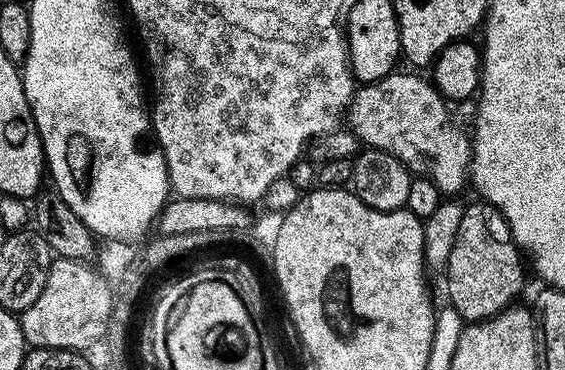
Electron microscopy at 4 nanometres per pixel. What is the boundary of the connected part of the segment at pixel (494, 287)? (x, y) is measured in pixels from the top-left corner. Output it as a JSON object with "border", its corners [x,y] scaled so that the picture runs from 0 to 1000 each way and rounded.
{"border":[[[842,549],[844,554],[821,557],[812,624],[805,635],[805,657],[798,668],[795,711],[784,730],[788,770],[795,778],[793,822],[812,841],[812,851],[823,873],[841,868],[860,868],[865,857],[874,857],[878,846],[887,846],[899,835],[903,824],[917,811],[922,778],[929,770],[929,727],[922,719],[926,705],[924,676],[908,657],[908,638],[901,622],[901,608],[894,589],[874,554],[864,549]]]}

